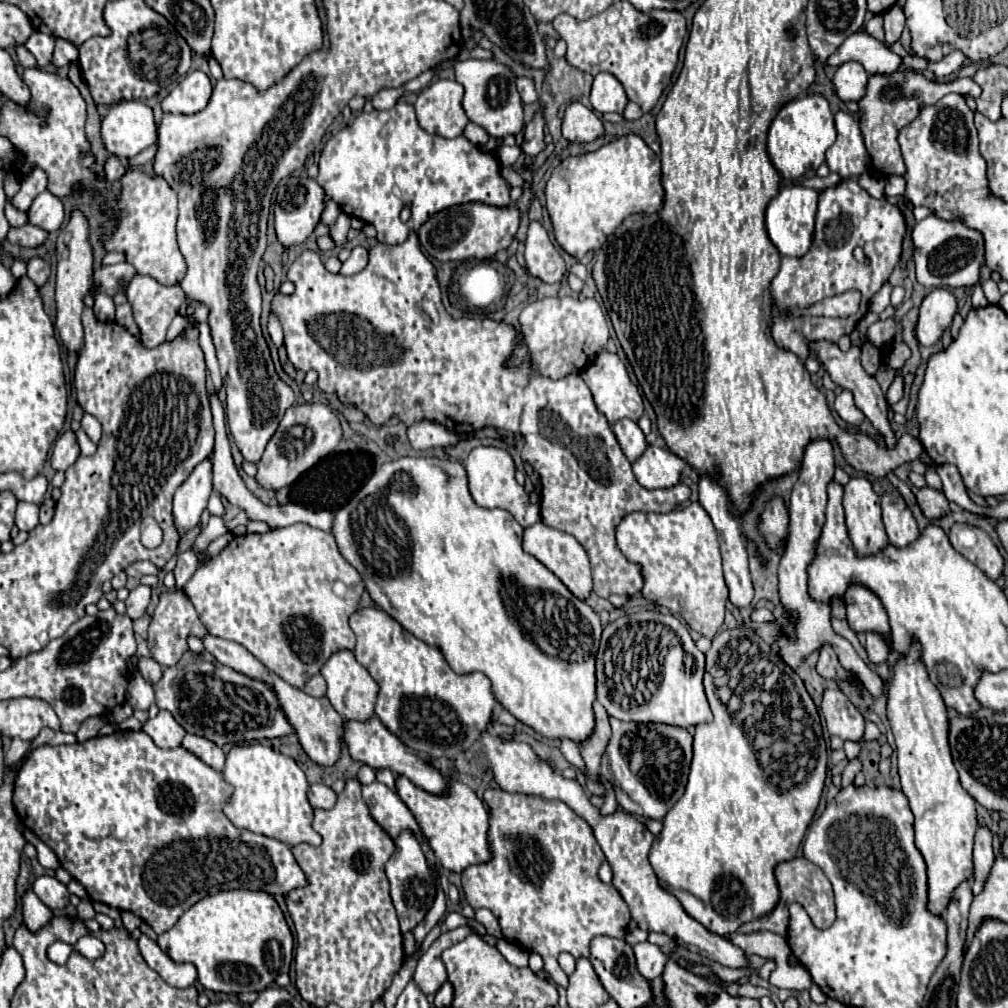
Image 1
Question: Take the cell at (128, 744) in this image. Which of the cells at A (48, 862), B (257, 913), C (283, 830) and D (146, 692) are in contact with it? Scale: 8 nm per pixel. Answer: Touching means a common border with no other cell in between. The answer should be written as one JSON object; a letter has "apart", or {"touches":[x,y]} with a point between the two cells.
{"A":{"touches":[44,843]},"B":{"touches":[183,913]},"C":{"touches":[240,827]},"D":"apart"}

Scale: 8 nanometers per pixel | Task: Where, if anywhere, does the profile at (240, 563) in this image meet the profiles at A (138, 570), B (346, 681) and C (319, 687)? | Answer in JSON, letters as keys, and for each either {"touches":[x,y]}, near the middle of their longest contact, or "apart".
{"A":"apart","B":{"touches":[331,655]},"C":{"touches":[309,678]}}

